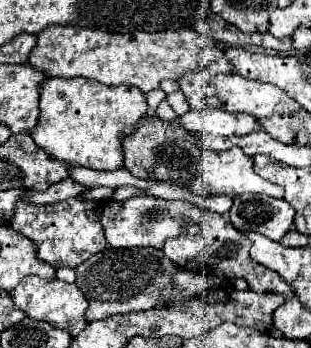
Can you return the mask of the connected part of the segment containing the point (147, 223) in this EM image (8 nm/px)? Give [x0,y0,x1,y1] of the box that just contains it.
[102,196,202,248]

